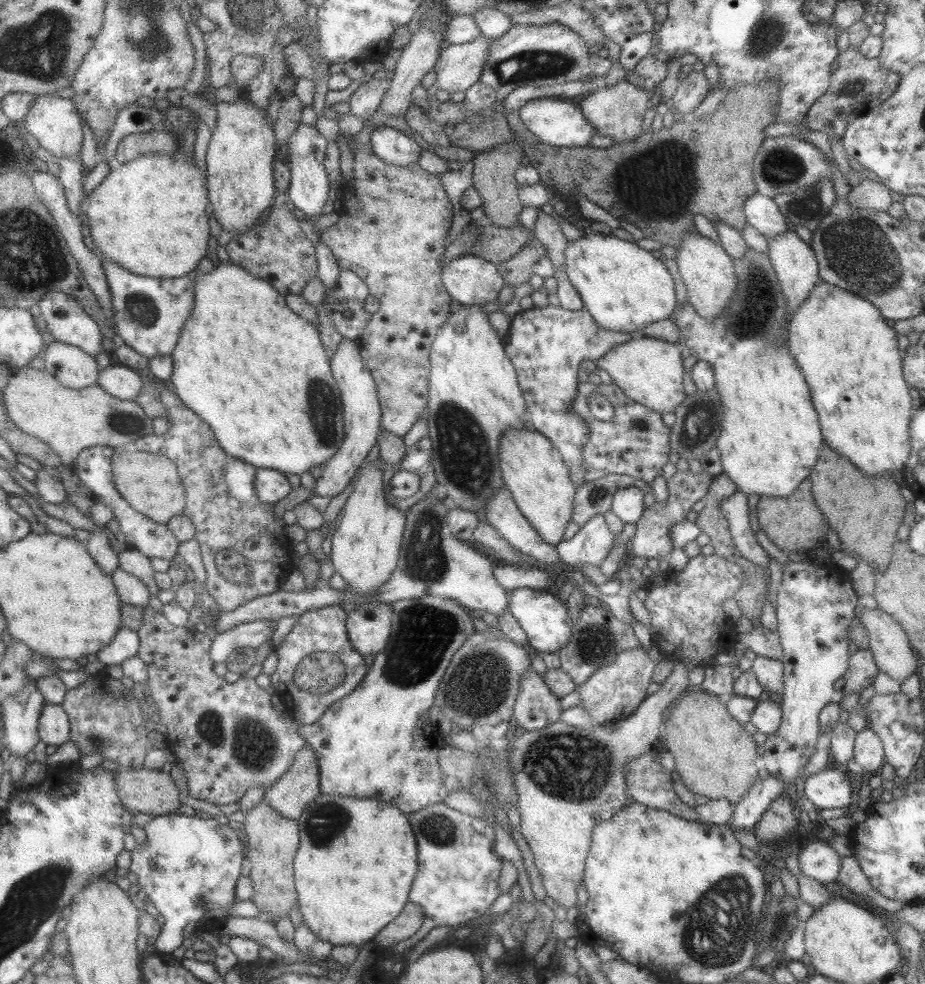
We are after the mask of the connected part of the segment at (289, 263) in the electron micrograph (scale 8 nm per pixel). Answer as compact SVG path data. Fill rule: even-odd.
M277 195L263 216L248 227L239 231L224 245L230 264L236 264L246 270L253 278L260 278L268 282L281 296L286 294L300 294L303 287L316 276L316 256L314 244L304 235L299 221L293 215L294 209L291 199L287 196Z

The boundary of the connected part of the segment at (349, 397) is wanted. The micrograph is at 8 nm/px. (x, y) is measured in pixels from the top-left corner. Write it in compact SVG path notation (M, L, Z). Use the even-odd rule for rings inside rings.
M343 337L328 362L341 398L344 435L339 450L321 467L321 477L315 480L312 495L332 498L347 486L349 480L367 456L367 452L375 446L376 436L381 427L381 409L373 377L369 370L365 368L361 356L359 356L355 339Z

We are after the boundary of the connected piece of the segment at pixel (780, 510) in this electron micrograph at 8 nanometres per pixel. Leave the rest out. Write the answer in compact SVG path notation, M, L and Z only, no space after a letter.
M805 478L789 496L761 496L756 504L759 529L785 554L788 552L805 554L820 547L821 542L825 540L825 532L829 526L818 506L814 503L811 485L811 481Z

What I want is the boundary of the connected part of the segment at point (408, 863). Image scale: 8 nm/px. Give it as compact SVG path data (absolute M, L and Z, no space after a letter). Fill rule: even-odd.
M319 793L298 819L299 847L292 860L294 871L294 889L296 890L296 903L302 914L302 922L315 934L319 941L331 943L333 946L363 945L373 939L388 922L391 922L408 901L409 888L413 882L413 876L417 874L417 852L415 852L415 838L411 836L411 826L407 822L408 814L401 814L393 806L375 801L374 798L351 798L350 796L337 796L335 794Z

